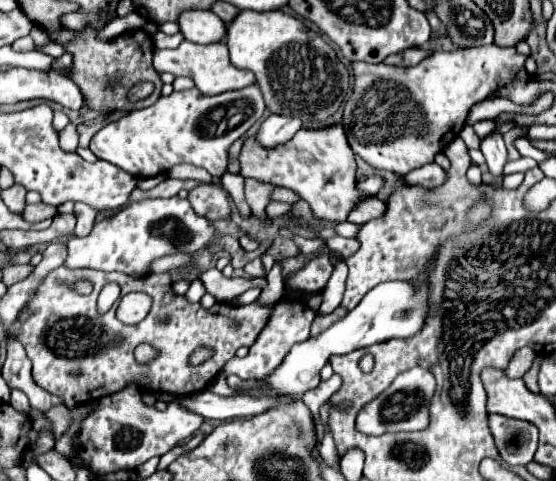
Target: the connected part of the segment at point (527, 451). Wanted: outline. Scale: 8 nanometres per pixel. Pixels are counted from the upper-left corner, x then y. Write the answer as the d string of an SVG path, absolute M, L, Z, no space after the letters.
M490 415L490 431L500 457L508 465L528 465L534 459L538 447L538 429L534 429L534 425L528 421Z

